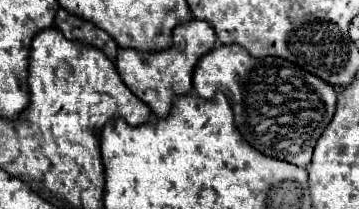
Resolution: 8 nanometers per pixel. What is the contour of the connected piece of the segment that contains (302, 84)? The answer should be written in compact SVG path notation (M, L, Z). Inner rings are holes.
M217 45L197 63L197 75L193 75L193 87L203 99L213 99L217 91L223 91L229 97L229 103L235 113L235 125L239 133L263 155L281 159L299 167L311 163L313 147L321 137L323 129L331 123L335 113L337 93L329 83L323 83L319 77L299 69L297 65L279 59L279 57L251 57L247 49L239 45Z

